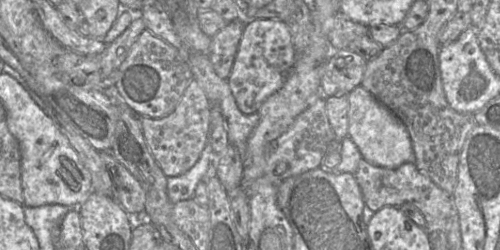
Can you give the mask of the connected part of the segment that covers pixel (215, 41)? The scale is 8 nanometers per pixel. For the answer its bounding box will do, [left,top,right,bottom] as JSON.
[208,20,244,79]

